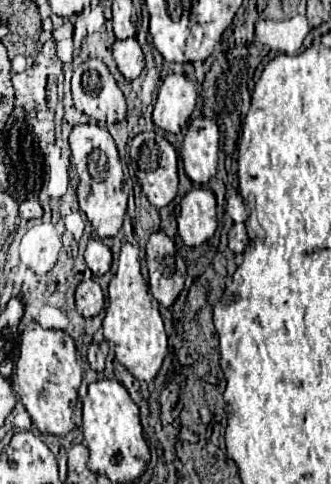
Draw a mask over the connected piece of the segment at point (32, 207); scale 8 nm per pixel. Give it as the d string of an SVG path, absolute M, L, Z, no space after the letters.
M29 198L20 203L19 215L26 220L40 218L43 215L43 208L38 199Z

